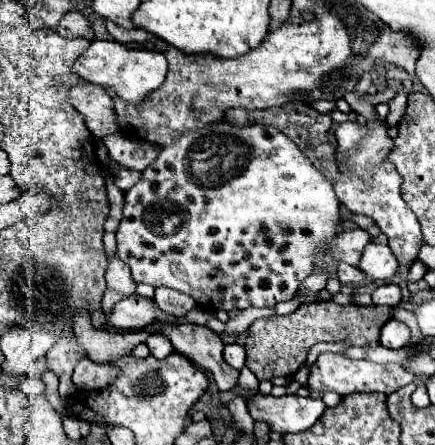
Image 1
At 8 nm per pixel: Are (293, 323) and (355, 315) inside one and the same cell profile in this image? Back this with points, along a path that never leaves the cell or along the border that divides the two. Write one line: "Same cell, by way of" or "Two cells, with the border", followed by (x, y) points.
Same cell, by way of (323, 322)

